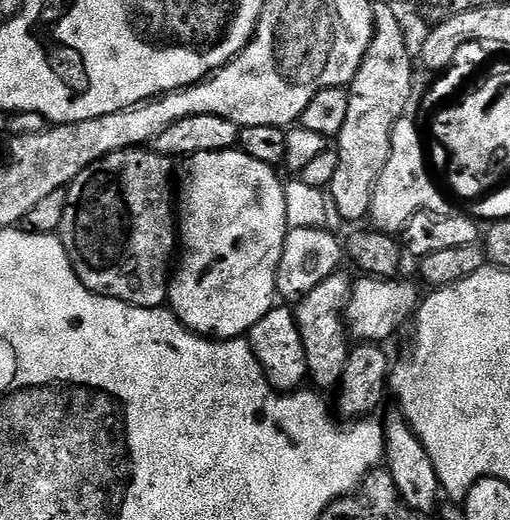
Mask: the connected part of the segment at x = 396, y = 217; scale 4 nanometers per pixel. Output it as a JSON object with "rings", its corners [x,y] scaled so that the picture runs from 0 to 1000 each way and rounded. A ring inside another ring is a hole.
{"rings":[[[792,221],[771,244],[771,275],[763,313],[747,329],[735,354],[724,425],[749,448],[780,450],[820,410],[855,410],[886,413],[888,398],[869,381],[869,371],[845,350],[845,333],[837,327],[837,302],[829,296],[829,263],[822,248]]]}

